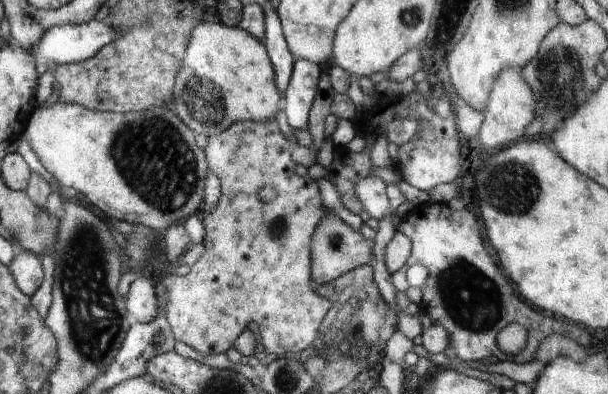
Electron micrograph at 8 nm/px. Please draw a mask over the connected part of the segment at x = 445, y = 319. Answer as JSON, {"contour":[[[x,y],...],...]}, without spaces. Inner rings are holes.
{"contour":[[[431,201],[417,204],[394,225],[397,232],[405,234],[412,243],[412,250],[405,267],[414,263],[424,265],[428,276],[420,287],[422,299],[419,307],[426,322],[443,327],[450,345],[463,361],[484,361],[497,356],[499,362],[514,361],[518,364],[532,362],[538,347],[548,336],[574,339],[583,347],[589,347],[589,331],[583,327],[545,316],[543,311],[515,295],[507,277],[493,263],[479,234],[479,221],[462,210],[451,209],[449,204]],[[510,323],[519,323],[527,330],[528,342],[517,355],[507,355],[498,349],[496,335]]]}

